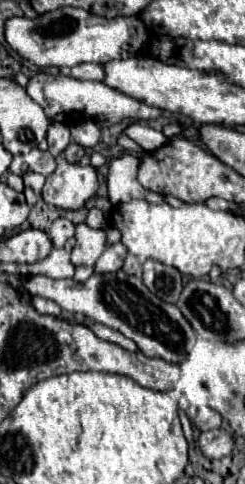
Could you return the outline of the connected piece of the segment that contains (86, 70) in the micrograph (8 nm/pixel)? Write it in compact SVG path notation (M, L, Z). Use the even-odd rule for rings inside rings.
M79 64L71 68L71 76L77 80L105 80L105 70L101 64Z

